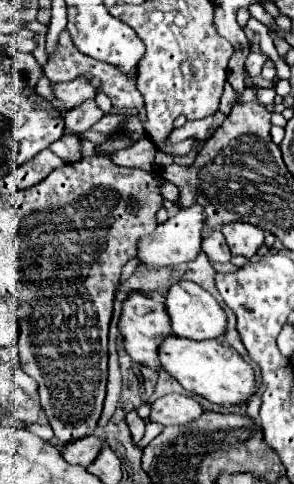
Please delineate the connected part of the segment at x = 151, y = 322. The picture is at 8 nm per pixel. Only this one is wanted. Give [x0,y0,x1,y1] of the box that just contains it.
[119,292,171,370]

